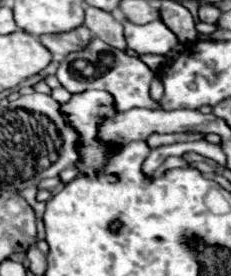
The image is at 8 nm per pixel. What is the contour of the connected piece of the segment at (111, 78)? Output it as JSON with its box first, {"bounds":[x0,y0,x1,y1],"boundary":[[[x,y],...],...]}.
{"bounds":[58,37,158,111],"boundary":[[[98,37],[90,41],[90,45],[80,51],[80,53],[70,53],[66,57],[66,63],[58,67],[58,81],[62,87],[70,93],[84,93],[90,89],[98,91],[108,91],[114,97],[114,109],[116,111],[126,111],[132,107],[150,107],[158,109],[158,103],[150,99],[150,83],[154,79],[154,71],[142,61],[142,59],[132,59],[124,51],[118,51]]]}

